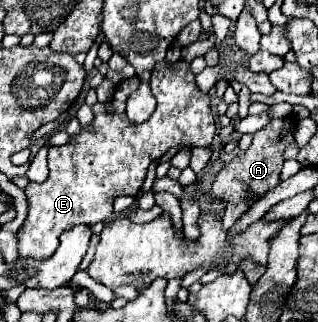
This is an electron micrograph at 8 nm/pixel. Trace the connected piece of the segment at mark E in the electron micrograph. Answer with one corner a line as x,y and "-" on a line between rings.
185,60
177,62
175,66
169,66
167,62
159,62
151,76
151,90
157,98
157,108
153,116
143,124
131,124
125,114
125,102
133,90
139,88
137,76
125,80
121,86
115,88
111,106
113,112
109,114
103,104
95,104
95,122
93,132
85,130
79,136
71,136
71,142
65,146
53,146
49,150
49,178
43,184
29,182
25,188
29,212
27,218
19,230
19,256
23,258
49,258
57,250
59,236
67,228
73,228
77,224
97,224
105,222
113,214
113,200
117,196
135,196
145,180
147,168
155,158
161,158
175,146
211,146
213,138
217,134
215,128
215,116
211,114
211,100
207,94
203,94
195,84
195,74
191,72
189,64

